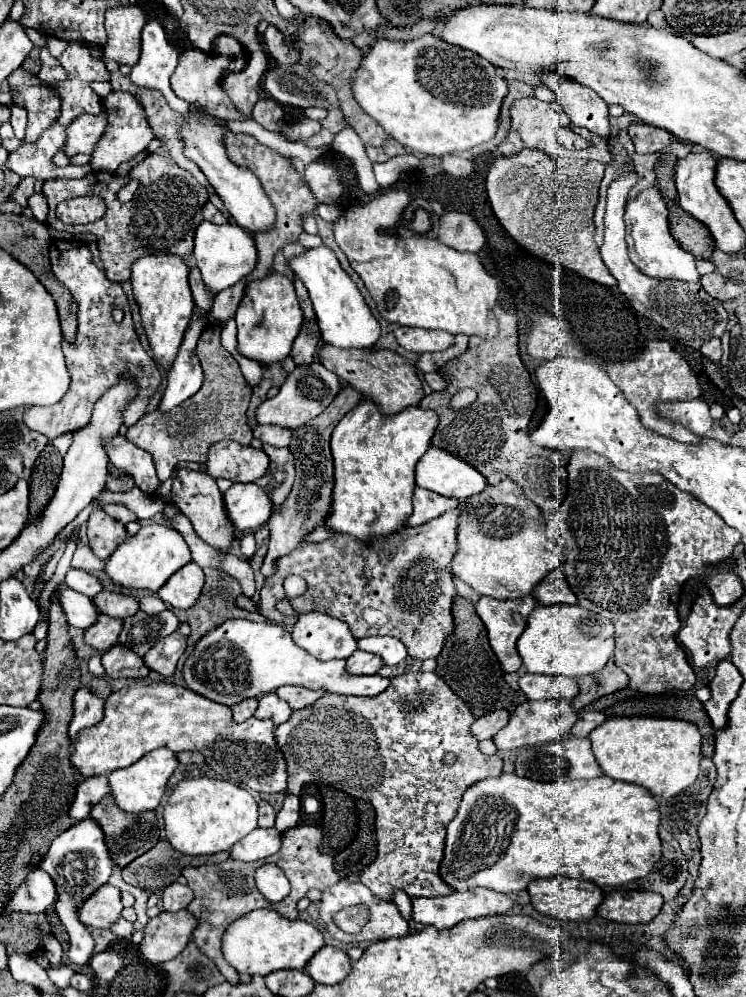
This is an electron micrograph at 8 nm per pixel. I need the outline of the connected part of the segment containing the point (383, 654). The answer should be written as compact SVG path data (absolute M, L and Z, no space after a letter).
M367 637L359 639L359 649L375 653L383 659L385 665L397 665L407 657L405 645L395 637Z

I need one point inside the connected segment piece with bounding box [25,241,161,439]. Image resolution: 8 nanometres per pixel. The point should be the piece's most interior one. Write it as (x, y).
(103, 350)

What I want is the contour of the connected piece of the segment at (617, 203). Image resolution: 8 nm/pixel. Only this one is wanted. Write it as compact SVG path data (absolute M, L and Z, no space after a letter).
M631 165L623 167L623 175L619 175L615 181L611 181L607 191L607 213L605 213L605 235L603 245L599 247L601 257L611 271L611 275L617 279L619 291L629 299L631 307L663 327L671 337L679 339L683 345L699 349L705 341L713 337L721 337L727 327L727 311L723 305L713 299L699 283L685 283L685 281L673 281L673 279L655 279L645 273L641 273L627 255L627 243L625 243L625 223L623 213L627 205L629 189L637 183L637 173Z

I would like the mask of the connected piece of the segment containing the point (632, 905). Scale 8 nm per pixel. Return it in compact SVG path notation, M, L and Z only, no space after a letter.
M613 889L605 893L597 913L603 919L615 921L615 923L637 925L637 923L653 921L655 915L661 911L661 905L663 905L663 899L659 899L657 893Z

